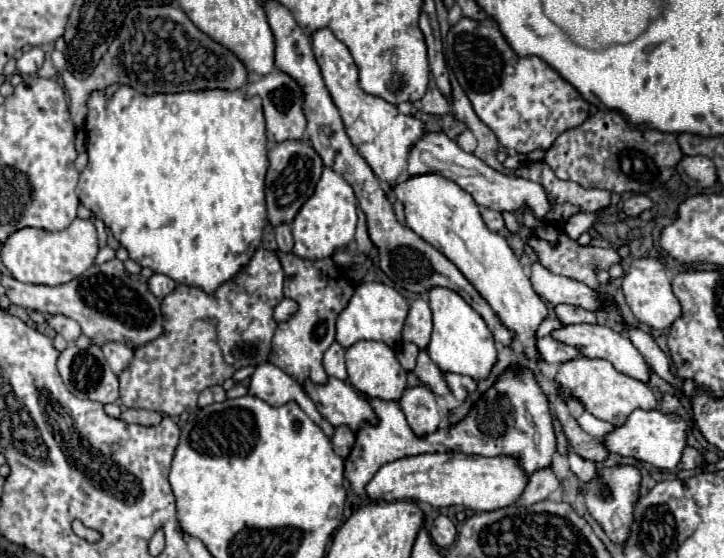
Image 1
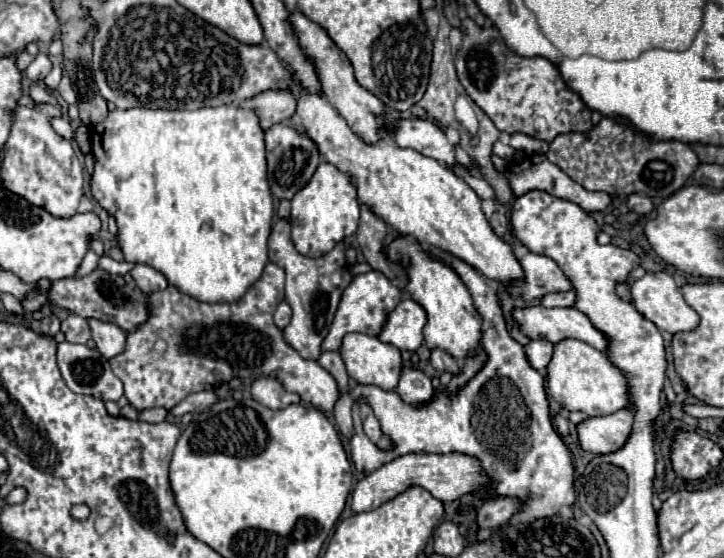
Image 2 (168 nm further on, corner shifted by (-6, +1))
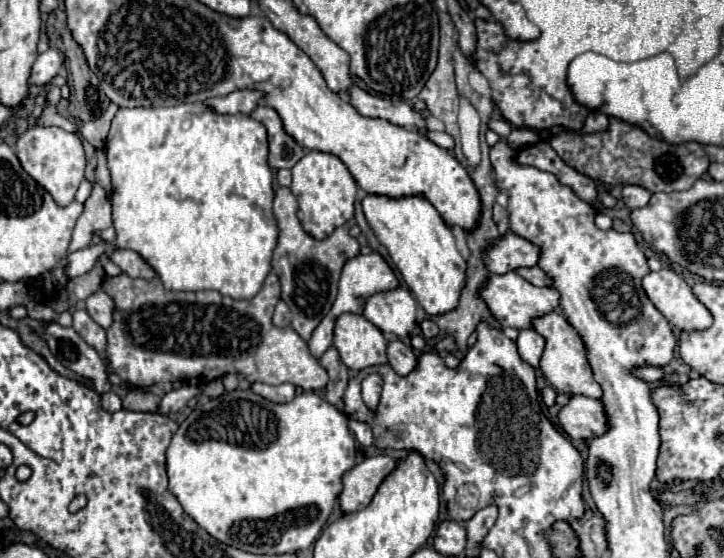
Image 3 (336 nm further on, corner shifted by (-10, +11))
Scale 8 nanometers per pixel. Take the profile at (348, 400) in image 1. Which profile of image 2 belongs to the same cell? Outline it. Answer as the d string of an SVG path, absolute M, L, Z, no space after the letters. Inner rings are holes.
M268 263L260 275L260 279L246 291L246 295L234 303L204 303L190 295L184 295L174 285L168 285L164 291L150 295L150 317L148 321L138 327L134 333L128 333L126 349L124 353L110 359L114 375L124 383L124 395L126 399L138 409L148 407L164 407L172 409L176 407L186 395L192 395L196 391L206 391L210 387L216 387L218 383L226 383L234 377L240 377L242 381L254 381L258 377L276 377L282 381L286 391L298 393L304 403L310 403L318 407L320 411L334 411L334 403L338 401L338 383L336 379L320 367L316 361L302 359L282 337L280 329L274 325L272 315L278 307L278 303L284 301L284 271ZM158 339L166 341L166 351L158 355L154 351L154 343Z

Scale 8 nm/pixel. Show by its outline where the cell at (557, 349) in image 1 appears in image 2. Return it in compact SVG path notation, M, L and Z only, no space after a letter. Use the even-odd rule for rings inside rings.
M536 339L536 341L530 341L526 347L526 355L528 355L528 361L534 369L544 369L548 367L552 355L554 355L554 345L552 343L546 343L546 339Z

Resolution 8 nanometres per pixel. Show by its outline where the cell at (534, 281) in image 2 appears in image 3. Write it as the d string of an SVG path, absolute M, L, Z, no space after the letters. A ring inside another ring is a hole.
M512 231L500 235L496 243L482 251L482 261L486 269L498 275L514 271L518 267L534 267L538 263L538 257L540 249Z

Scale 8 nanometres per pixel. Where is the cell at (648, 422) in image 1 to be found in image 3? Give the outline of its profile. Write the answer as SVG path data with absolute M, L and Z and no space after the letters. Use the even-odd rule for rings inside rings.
M572 395L558 411L558 425L570 439L594 439L606 431L602 403L584 395Z

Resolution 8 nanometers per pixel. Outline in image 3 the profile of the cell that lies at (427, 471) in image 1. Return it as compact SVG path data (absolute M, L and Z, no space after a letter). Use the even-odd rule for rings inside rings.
M386 455L368 457L342 477L342 493L338 495L338 505L344 513L362 511L374 497L382 479L394 469L396 461Z

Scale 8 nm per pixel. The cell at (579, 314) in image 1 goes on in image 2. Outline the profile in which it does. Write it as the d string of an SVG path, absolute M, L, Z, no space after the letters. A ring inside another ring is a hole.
M574 291L550 293L550 295L544 295L540 301L542 301L544 307L574 307L576 295L574 295Z

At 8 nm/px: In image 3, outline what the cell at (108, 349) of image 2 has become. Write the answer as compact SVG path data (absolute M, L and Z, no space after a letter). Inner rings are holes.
M100 289L96 293L92 293L88 299L86 299L86 311L88 315L104 329L110 327L112 323L112 311L114 311L114 303L112 299Z

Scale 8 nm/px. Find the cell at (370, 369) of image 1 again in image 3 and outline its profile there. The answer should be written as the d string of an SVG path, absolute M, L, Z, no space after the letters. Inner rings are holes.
M342 313L336 319L334 347L348 369L360 371L372 365L388 363L386 339L382 331L356 313Z

